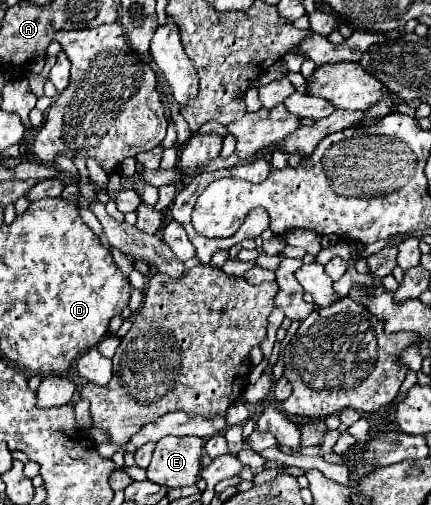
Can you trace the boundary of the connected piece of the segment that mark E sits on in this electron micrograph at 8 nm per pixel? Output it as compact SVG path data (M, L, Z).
M164 437L156 443L146 475L164 487L194 485L200 475L200 457L200 437Z

